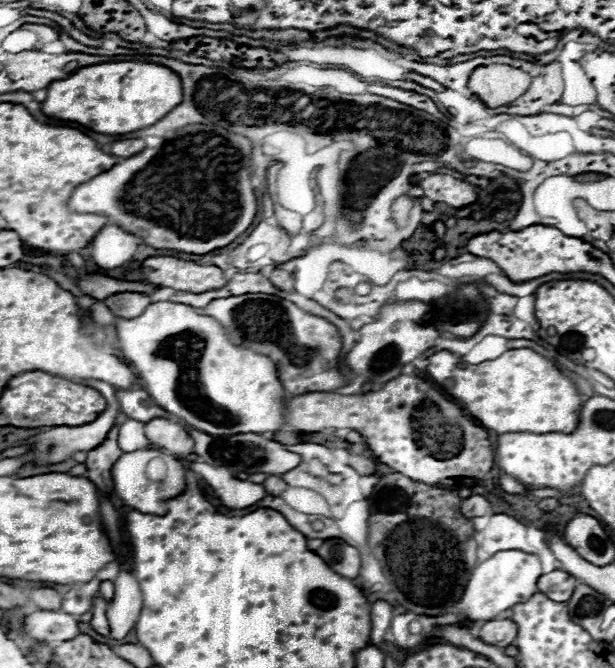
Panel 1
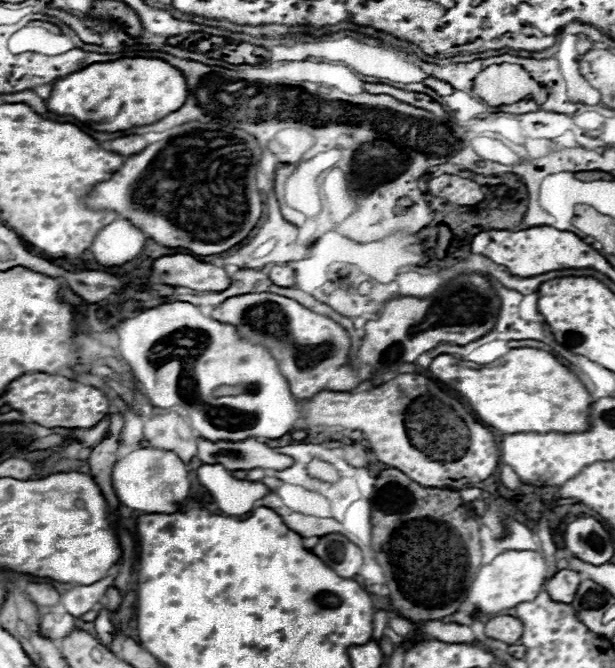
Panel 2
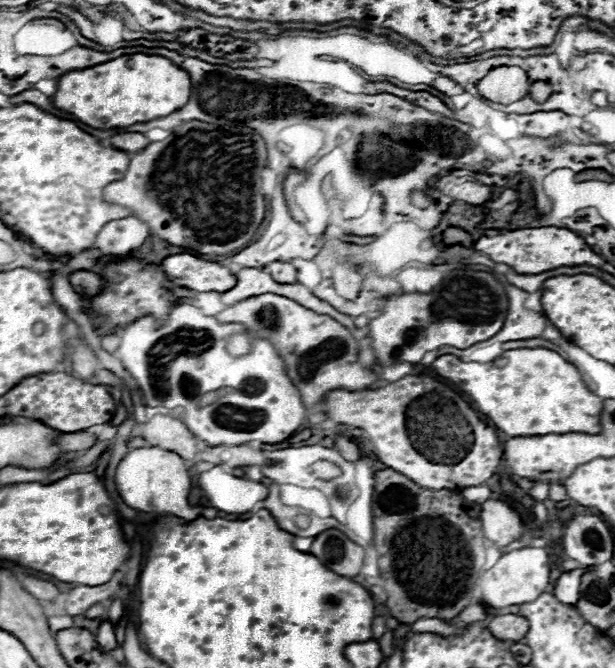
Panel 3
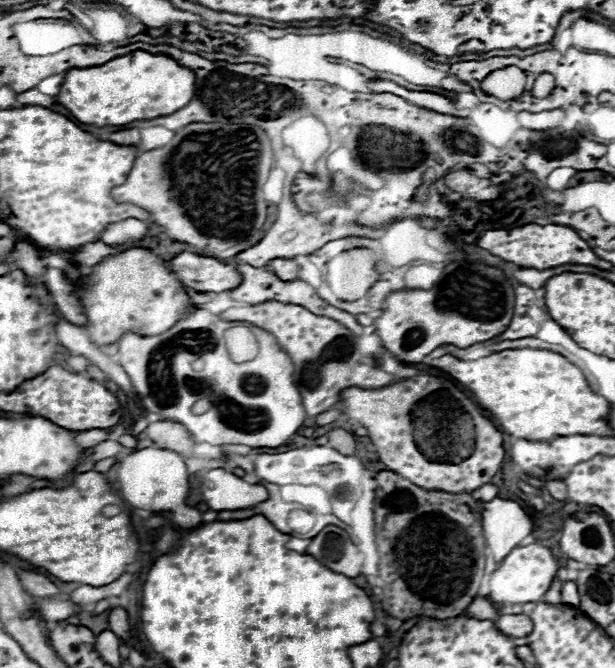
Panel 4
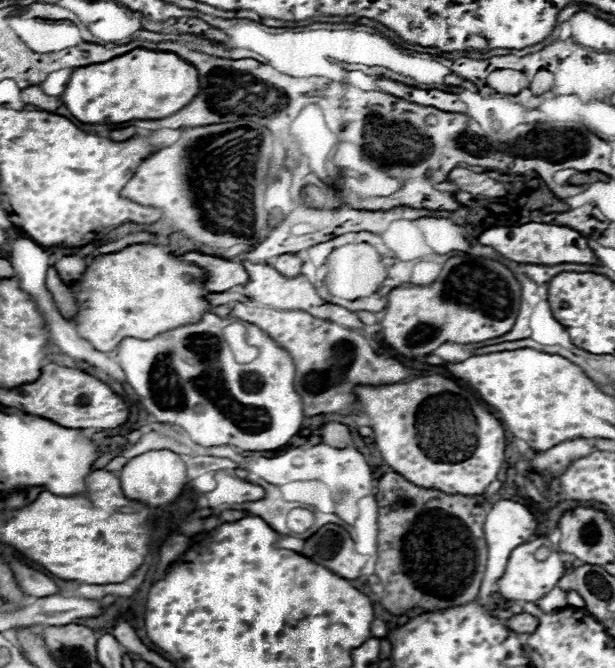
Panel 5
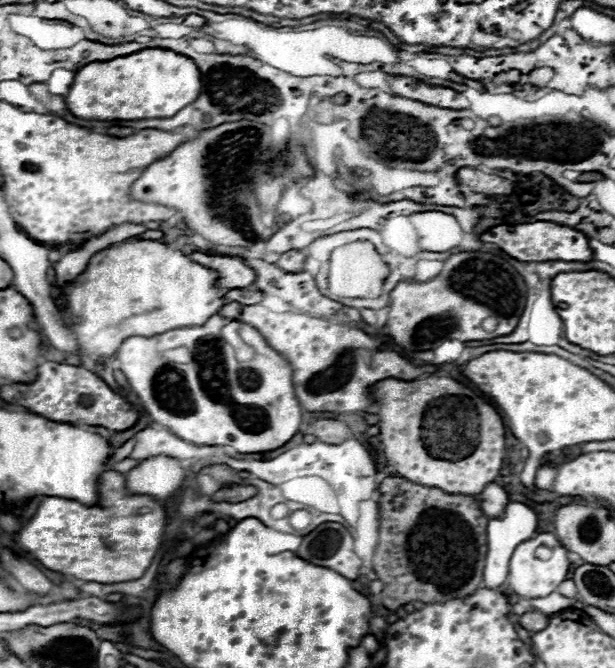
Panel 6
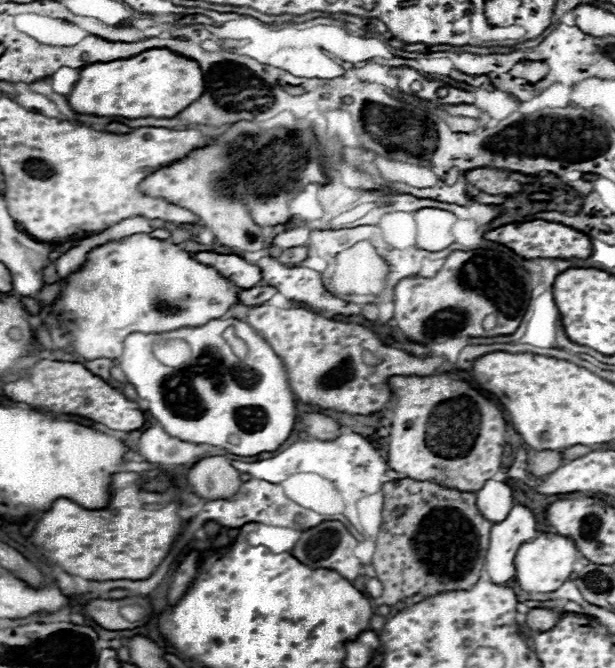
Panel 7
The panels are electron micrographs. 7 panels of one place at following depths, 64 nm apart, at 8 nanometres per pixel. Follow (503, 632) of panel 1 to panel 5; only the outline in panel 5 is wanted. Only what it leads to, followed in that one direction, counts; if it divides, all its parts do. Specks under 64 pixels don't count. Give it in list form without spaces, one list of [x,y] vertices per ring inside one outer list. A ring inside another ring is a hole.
[[[526,612],[516,614],[516,616],[506,620],[506,628],[516,632],[516,634],[532,634],[536,630],[536,626],[538,626],[538,620],[532,614],[526,614]]]

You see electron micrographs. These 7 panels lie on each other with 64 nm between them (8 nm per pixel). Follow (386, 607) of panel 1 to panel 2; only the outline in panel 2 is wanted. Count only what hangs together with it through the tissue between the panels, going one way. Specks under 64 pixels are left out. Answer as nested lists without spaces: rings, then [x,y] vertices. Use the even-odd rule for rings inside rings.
[[[376,610],[374,612],[374,632],[372,632],[372,640],[380,640],[384,636],[384,630],[388,628],[388,614],[386,610]]]

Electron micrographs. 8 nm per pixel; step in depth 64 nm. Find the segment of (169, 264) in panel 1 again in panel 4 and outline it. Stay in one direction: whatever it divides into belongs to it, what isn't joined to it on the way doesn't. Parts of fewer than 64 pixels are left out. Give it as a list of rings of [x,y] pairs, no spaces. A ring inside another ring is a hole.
[[[192,252],[174,256],[170,260],[170,268],[186,288],[196,292],[224,292],[236,288],[242,282],[242,276],[234,266]]]

